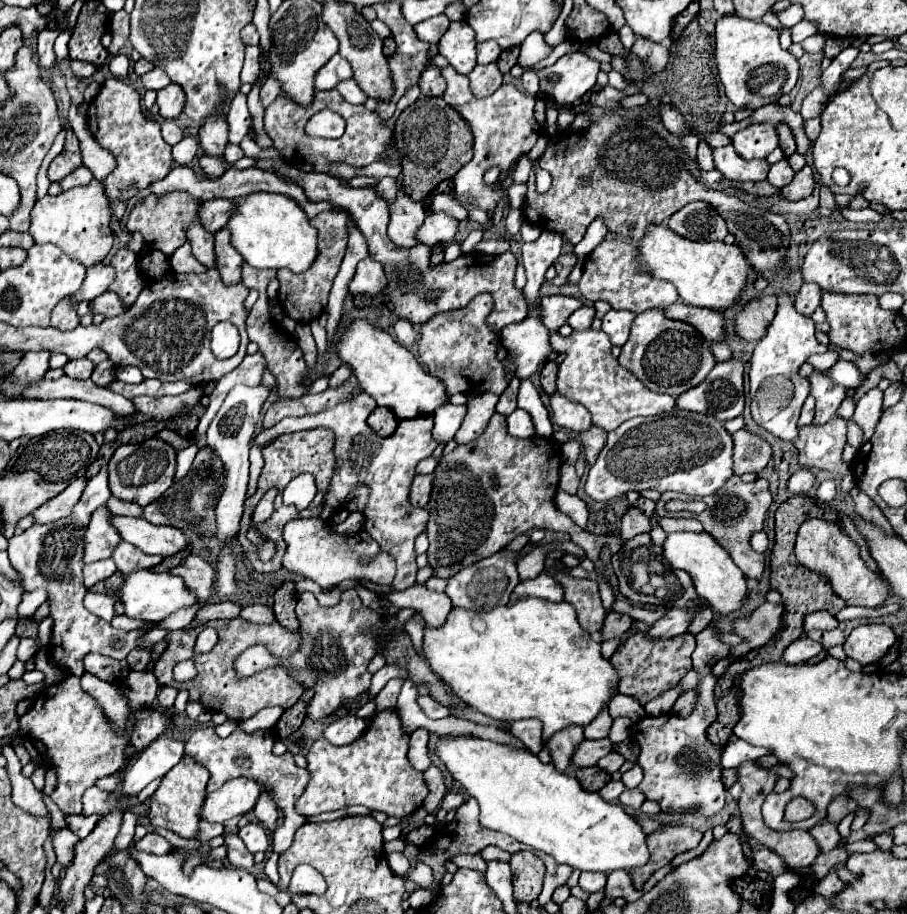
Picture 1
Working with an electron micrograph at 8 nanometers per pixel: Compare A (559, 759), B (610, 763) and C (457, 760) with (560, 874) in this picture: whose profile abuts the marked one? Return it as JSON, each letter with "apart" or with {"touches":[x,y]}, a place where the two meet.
{"A":"apart","B":"apart","C":{"touches":[555,859]}}

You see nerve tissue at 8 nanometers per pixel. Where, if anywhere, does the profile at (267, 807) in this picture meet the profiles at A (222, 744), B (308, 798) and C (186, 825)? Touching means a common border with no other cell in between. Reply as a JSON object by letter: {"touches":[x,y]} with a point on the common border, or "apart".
{"A":{"touches":[272,797]},"B":"apart","C":"apart"}

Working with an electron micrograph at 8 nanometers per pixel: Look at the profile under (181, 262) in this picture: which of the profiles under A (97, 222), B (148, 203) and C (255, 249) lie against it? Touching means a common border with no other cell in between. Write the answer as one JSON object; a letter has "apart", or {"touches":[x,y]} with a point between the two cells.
{"A":"apart","B":{"touches":[178,247]},"C":"apart"}

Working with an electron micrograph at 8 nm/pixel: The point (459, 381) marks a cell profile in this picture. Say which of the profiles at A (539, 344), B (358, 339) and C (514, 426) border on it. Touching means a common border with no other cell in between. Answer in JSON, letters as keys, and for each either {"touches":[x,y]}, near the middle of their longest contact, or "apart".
{"A":{"touches":[514,362]},"B":{"touches":[441,382]},"C":"apart"}

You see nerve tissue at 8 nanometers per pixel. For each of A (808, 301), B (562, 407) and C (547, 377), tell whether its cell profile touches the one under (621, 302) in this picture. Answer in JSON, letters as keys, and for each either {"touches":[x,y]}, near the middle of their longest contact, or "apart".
{"A":"apart","B":"apart","C":"apart"}

